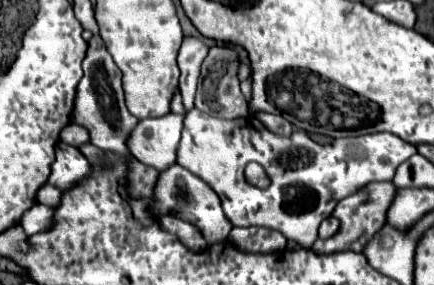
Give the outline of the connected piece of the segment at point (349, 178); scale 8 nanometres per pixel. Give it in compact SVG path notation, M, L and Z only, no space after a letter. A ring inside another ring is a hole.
M192 108L184 118L184 130L182 140L178 144L176 162L184 168L188 168L192 174L202 178L210 188L220 196L222 208L226 218L234 226L264 226L282 232L288 240L294 240L302 244L304 248L310 248L318 238L318 226L322 220L326 220L334 206L350 196L352 192L358 192L364 188L364 184L376 182L376 180L392 180L396 166L408 160L412 154L416 154L416 146L410 142L404 142L402 138L388 134L388 132L376 132L376 134L364 134L356 138L336 138L330 144L318 144L314 142L306 132L292 132L288 138L282 138L278 134L272 134L264 128L264 124L250 116L250 118L236 118L236 120L224 120L216 116L208 116L196 108ZM248 162L258 162L266 174L270 176L272 184L264 190L252 186L244 178L244 168Z

